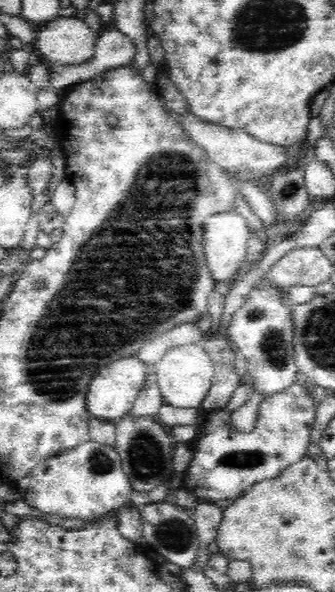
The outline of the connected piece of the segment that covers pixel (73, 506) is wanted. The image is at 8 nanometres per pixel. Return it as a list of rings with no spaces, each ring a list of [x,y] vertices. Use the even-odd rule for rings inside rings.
[[[90,440],[37,464],[21,485],[21,497],[24,503],[46,514],[60,518],[92,520],[113,509],[120,509],[128,502],[132,490],[129,476],[123,471],[120,455],[115,448]]]

